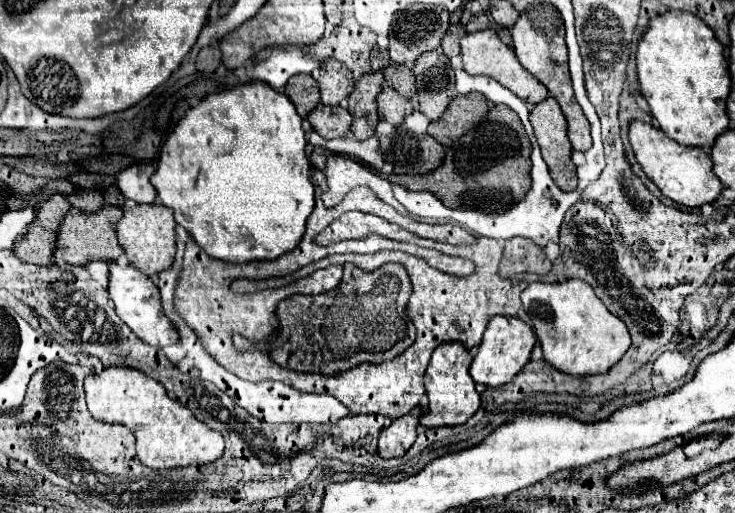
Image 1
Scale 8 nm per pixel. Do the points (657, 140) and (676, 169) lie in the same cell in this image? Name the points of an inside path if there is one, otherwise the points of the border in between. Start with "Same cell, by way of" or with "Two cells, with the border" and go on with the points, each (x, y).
Same cell, by way of (665, 159)

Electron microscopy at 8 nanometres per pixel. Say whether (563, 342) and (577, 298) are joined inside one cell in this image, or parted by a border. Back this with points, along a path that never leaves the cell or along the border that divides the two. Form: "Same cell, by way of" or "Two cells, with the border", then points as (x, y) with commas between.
Same cell, by way of (563, 320)

